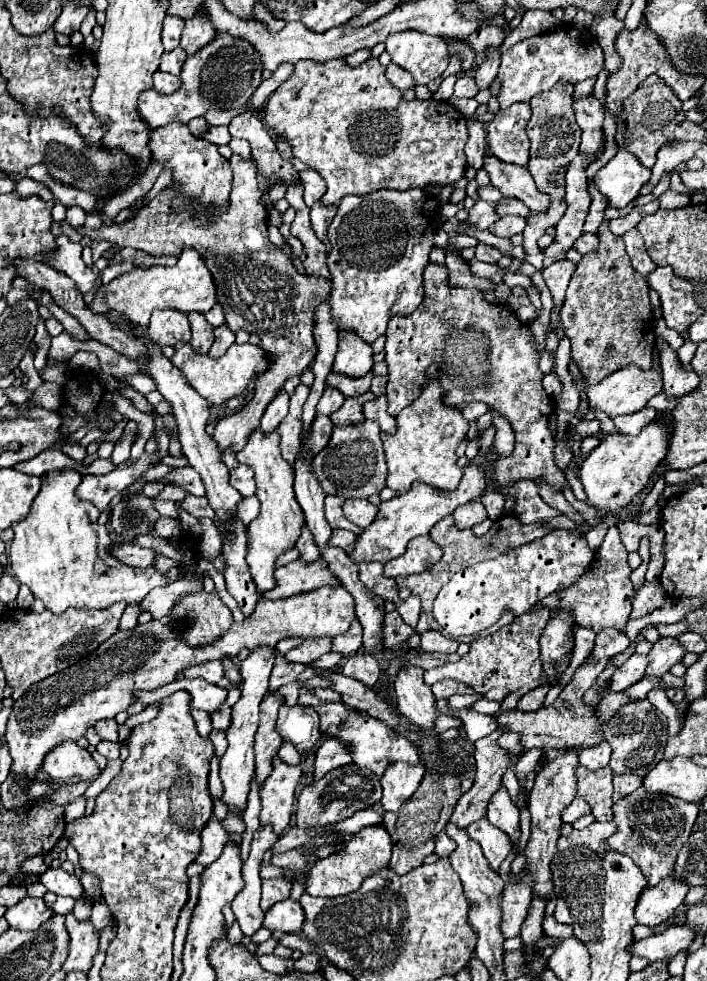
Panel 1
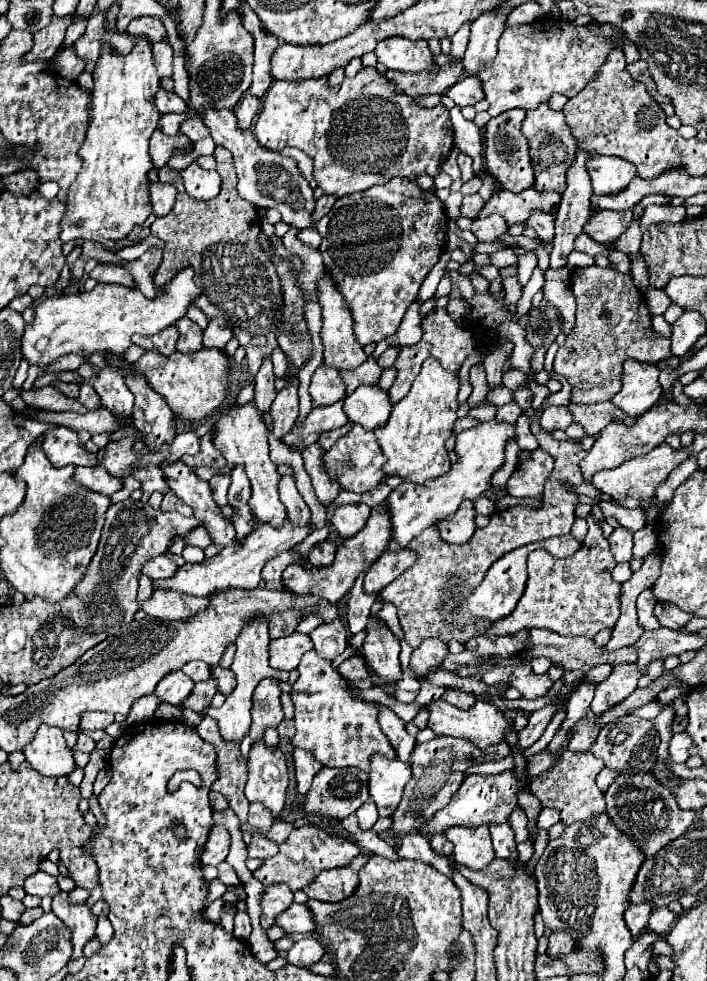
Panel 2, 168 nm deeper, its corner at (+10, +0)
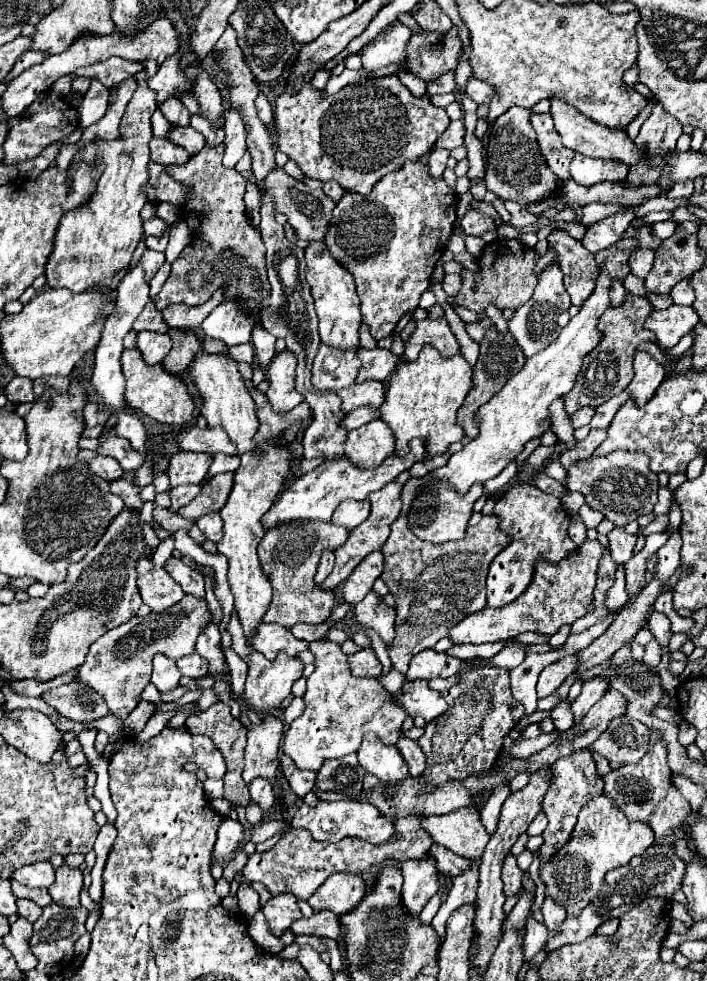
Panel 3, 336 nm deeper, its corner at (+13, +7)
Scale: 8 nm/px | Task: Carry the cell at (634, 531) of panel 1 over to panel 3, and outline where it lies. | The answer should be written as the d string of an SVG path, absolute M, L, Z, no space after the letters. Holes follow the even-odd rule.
M615 528L609 532L609 552L611 552L611 558L617 562L617 564L623 564L631 558L633 554L633 548L635 548L635 542L637 542L637 536L635 534L627 534L623 528Z

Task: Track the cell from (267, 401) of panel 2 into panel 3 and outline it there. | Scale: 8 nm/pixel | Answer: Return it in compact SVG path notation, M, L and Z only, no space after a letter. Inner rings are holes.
M255 326L251 334L251 342L255 348L255 358L259 368L267 368L271 358L275 356L275 336L263 330L263 326Z

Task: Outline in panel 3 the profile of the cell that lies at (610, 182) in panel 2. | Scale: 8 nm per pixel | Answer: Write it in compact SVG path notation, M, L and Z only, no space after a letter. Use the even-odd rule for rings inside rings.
M575 154L571 162L571 178L583 186L597 182L617 182L619 178L627 178L627 172L629 166L619 160L587 158L583 154Z

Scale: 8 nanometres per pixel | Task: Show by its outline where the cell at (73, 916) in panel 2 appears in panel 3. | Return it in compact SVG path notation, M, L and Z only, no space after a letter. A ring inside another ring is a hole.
M61 866L55 870L55 884L49 886L49 894L55 904L63 908L79 908L79 894L83 890L83 874L79 868Z

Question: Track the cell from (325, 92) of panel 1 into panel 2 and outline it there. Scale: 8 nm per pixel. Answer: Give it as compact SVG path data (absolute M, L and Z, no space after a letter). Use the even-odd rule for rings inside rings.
M372 67L362 69L356 77L344 79L336 87L328 87L328 77L304 81L274 81L262 99L260 115L256 117L256 139L266 149L280 151L282 147L298 147L314 159L314 179L326 195L344 197L382 185L392 177L416 179L420 173L438 175L442 163L452 151L452 123L444 105L422 107L416 99L398 93L386 77L380 77Z

